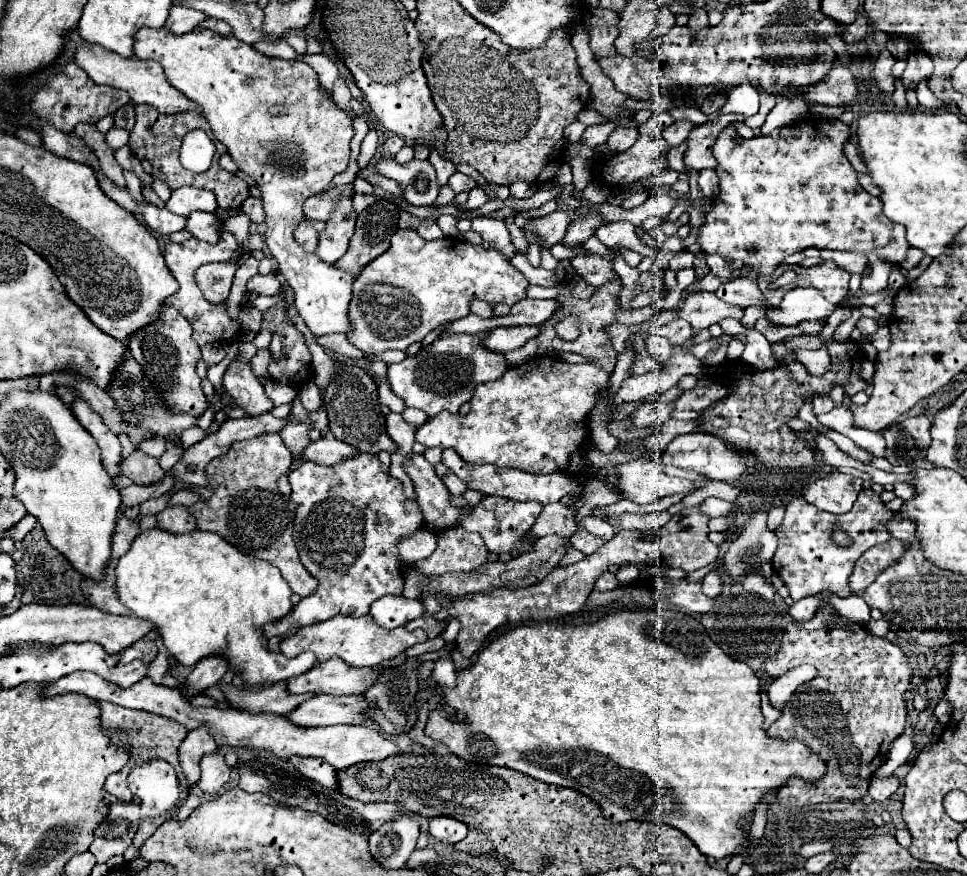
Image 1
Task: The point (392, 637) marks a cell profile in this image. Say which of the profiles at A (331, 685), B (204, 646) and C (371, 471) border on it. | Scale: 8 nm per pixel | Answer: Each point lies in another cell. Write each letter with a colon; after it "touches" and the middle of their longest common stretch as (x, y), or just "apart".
A: touches (345, 663)
B: touches (300, 653)
C: touches (333, 617)

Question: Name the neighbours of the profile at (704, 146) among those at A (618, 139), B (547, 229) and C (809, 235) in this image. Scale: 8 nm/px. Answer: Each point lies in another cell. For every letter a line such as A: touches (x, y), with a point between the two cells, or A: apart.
A: apart
B: apart
C: touches (713, 145)

